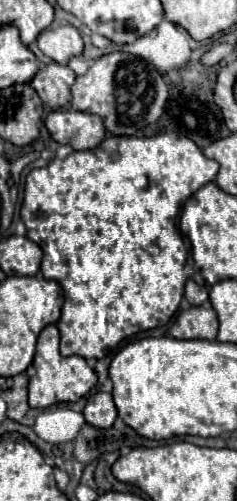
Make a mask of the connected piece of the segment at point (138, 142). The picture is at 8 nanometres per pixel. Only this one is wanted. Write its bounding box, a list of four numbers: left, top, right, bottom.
[21,133,219,359]

